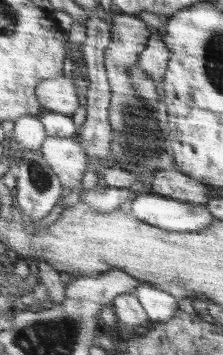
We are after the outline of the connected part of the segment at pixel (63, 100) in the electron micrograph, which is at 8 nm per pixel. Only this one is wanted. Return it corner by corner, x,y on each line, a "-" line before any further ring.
60,76
46,79
37,87
36,93
43,111
61,112
72,116
78,106
81,106
73,78

